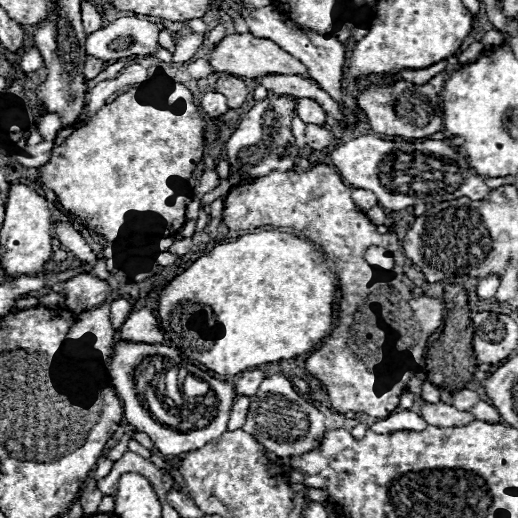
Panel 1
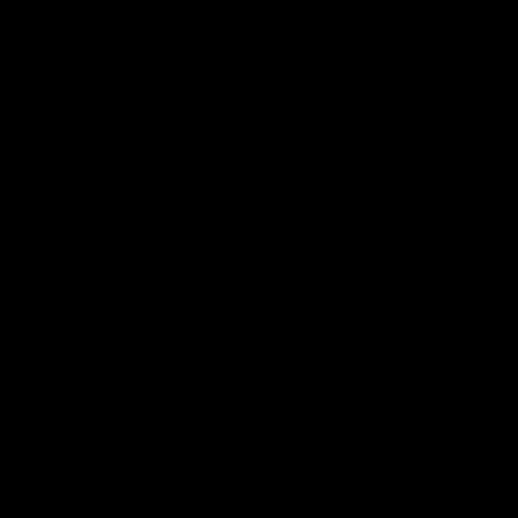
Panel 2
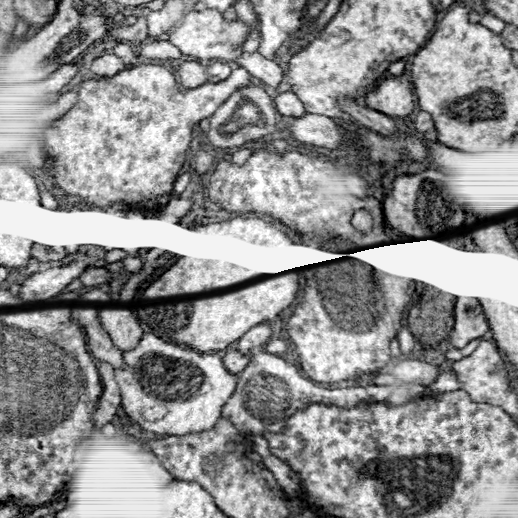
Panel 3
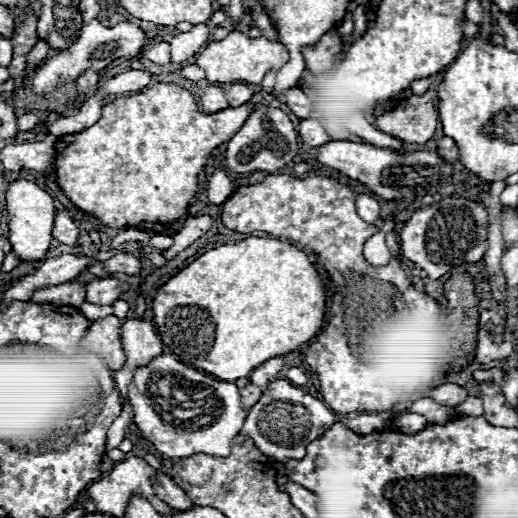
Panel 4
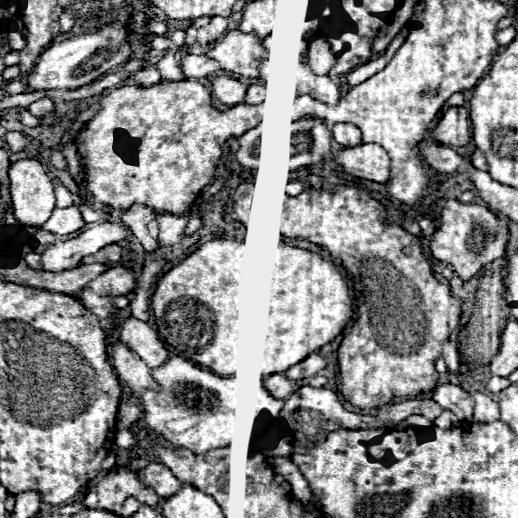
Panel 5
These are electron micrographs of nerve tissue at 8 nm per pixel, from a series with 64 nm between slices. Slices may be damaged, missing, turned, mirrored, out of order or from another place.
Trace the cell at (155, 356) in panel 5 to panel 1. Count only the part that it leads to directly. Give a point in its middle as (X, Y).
(143, 327)

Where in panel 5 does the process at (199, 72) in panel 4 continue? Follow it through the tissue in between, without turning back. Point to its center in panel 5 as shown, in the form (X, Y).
(195, 66)

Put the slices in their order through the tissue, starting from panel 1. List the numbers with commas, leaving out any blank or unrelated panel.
1, 4, 3, 5

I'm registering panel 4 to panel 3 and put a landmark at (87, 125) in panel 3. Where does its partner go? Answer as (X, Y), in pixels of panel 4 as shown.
(106, 142)

